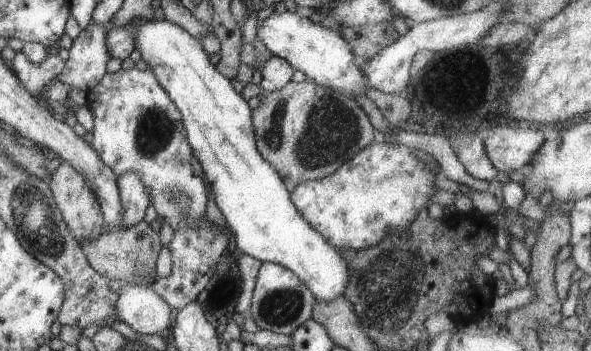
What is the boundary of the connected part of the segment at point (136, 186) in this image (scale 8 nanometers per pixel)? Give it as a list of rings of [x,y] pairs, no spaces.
[[[135,172],[118,178],[117,184],[123,204],[123,226],[120,228],[131,228],[143,220],[145,210],[151,205],[149,192]]]

